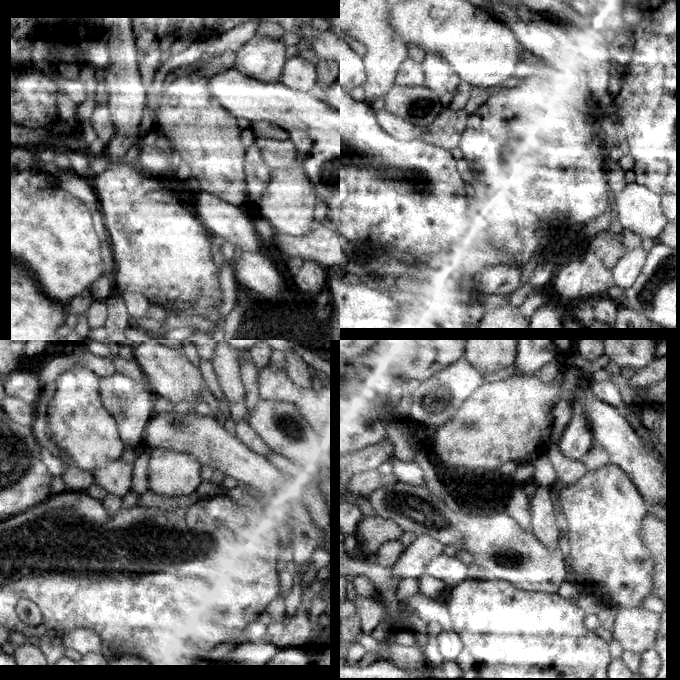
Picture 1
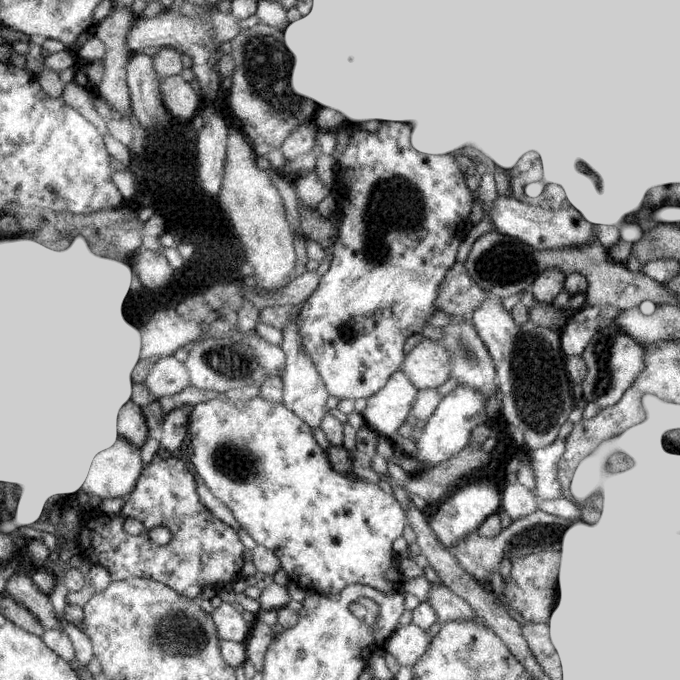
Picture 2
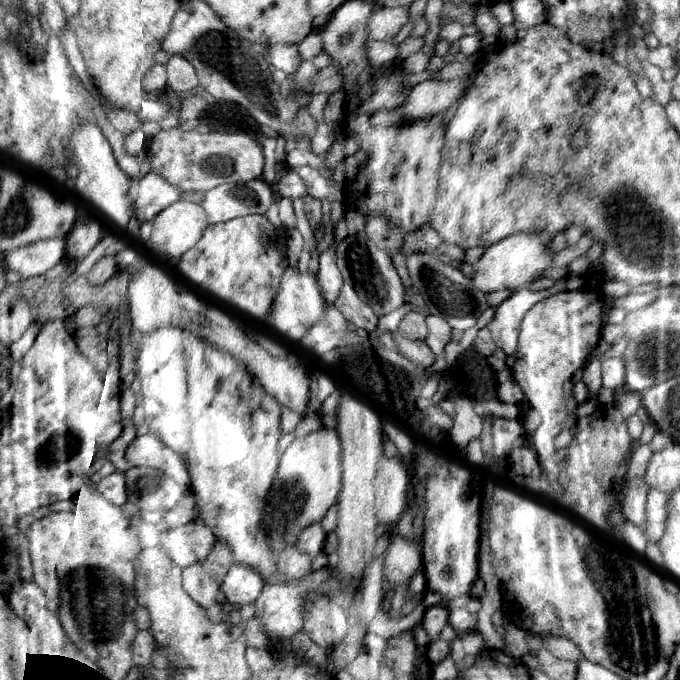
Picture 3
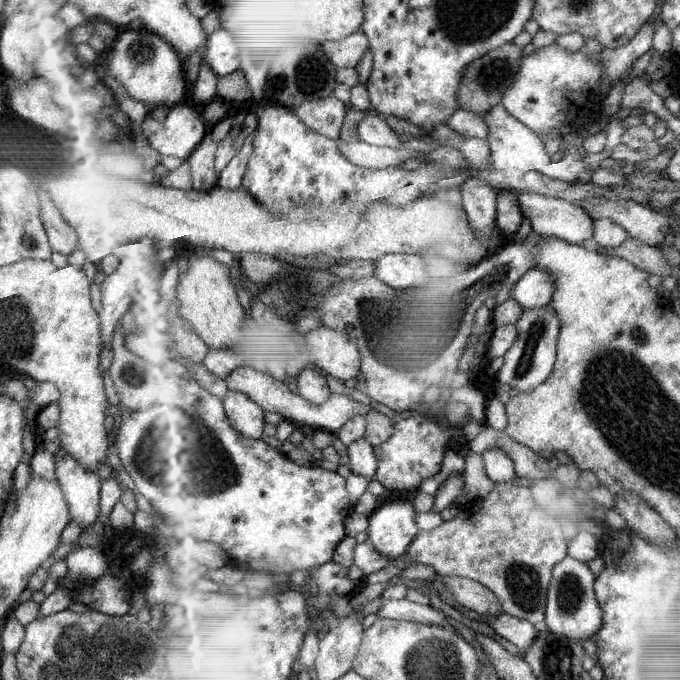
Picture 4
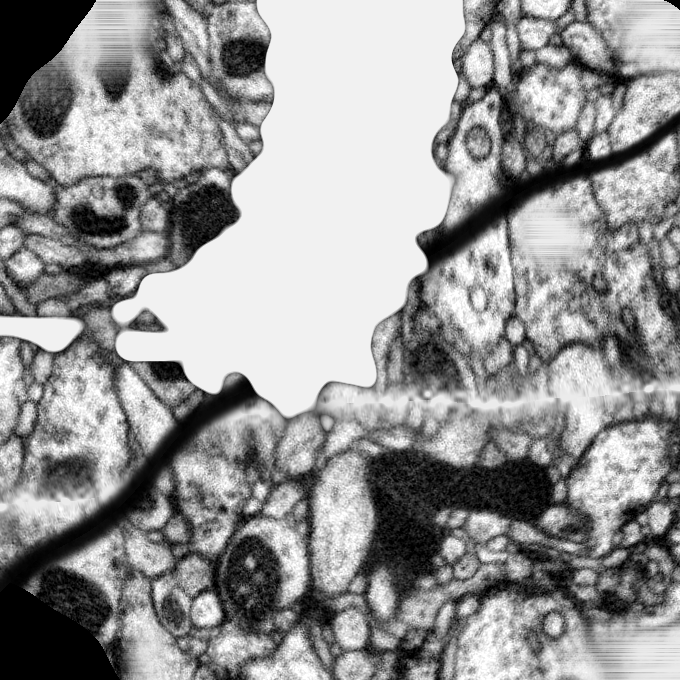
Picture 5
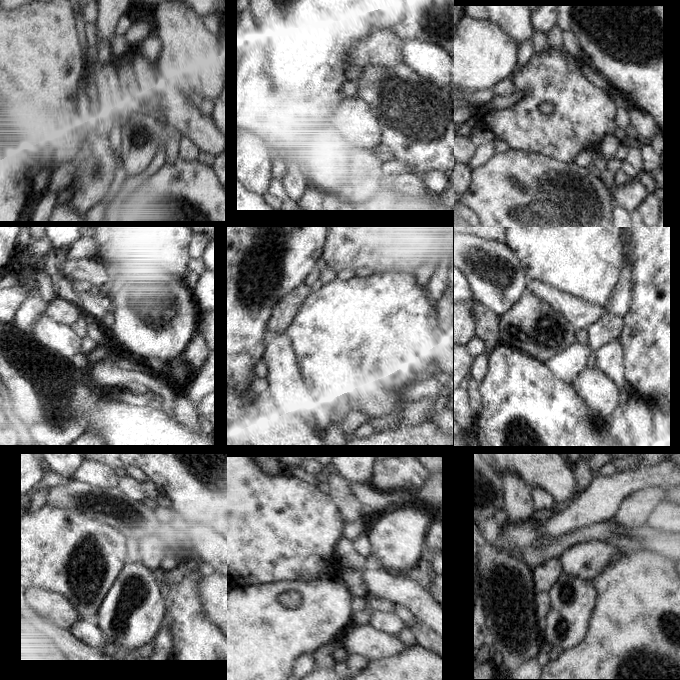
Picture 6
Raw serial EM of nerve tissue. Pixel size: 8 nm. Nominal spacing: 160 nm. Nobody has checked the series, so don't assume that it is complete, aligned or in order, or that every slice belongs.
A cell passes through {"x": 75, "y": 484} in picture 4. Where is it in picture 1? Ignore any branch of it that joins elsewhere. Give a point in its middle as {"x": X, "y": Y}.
{"x": 132, "y": 404}

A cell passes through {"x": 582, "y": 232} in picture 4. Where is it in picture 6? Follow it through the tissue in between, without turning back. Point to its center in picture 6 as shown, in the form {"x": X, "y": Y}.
{"x": 278, "y": 435}

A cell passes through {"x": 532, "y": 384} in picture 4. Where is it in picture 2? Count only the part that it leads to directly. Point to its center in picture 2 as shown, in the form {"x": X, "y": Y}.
{"x": 614, "y": 361}

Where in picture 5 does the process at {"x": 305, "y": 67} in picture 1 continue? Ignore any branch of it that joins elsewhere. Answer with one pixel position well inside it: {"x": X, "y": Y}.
{"x": 206, "y": 609}

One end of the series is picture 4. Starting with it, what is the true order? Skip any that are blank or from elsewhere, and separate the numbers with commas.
4, 6, 2, 5, 3, 1

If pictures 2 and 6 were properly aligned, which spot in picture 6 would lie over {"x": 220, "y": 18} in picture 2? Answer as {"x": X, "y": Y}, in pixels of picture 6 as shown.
{"x": 109, "y": 273}

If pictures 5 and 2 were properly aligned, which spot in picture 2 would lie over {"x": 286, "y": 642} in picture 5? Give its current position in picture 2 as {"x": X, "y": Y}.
{"x": 231, "y": 57}

